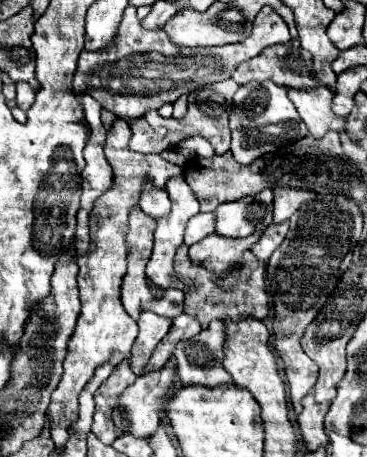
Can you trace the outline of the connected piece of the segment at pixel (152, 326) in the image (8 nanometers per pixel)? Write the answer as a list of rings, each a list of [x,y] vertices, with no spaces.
[[[145,311],[145,313],[141,313],[137,323],[139,323],[139,335],[137,335],[135,345],[133,345],[131,369],[135,371],[135,375],[143,375],[143,369],[145,369],[153,349],[167,335],[167,331],[171,327],[171,319],[165,319],[165,317],[159,317],[155,313]]]

